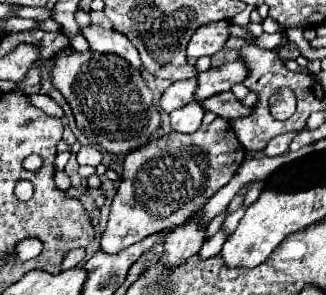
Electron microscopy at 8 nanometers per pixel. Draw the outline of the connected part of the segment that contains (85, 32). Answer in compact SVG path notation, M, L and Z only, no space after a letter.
M96 24L80 28L80 34L86 38L90 50L118 54L118 56L126 58L134 68L140 70L142 64L140 64L138 50L132 46L132 42L128 38L124 38L124 34L120 34L116 30L106 30L106 28L96 26Z

